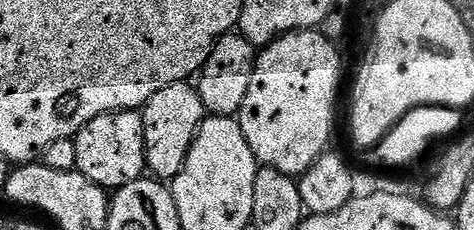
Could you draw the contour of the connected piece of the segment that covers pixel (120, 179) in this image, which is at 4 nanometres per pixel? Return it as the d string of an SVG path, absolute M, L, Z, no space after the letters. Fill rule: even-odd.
M110 111L84 125L73 138L76 170L96 185L117 189L143 178L146 171L144 121L138 111Z

